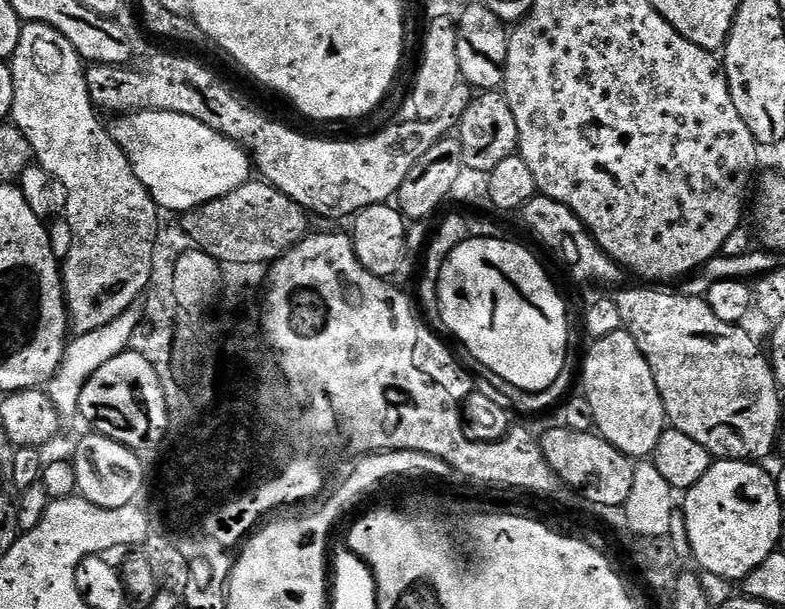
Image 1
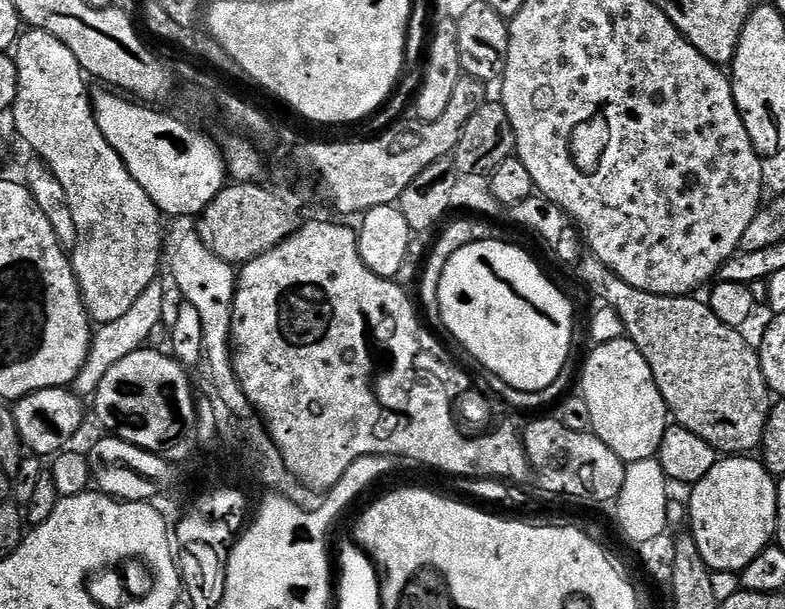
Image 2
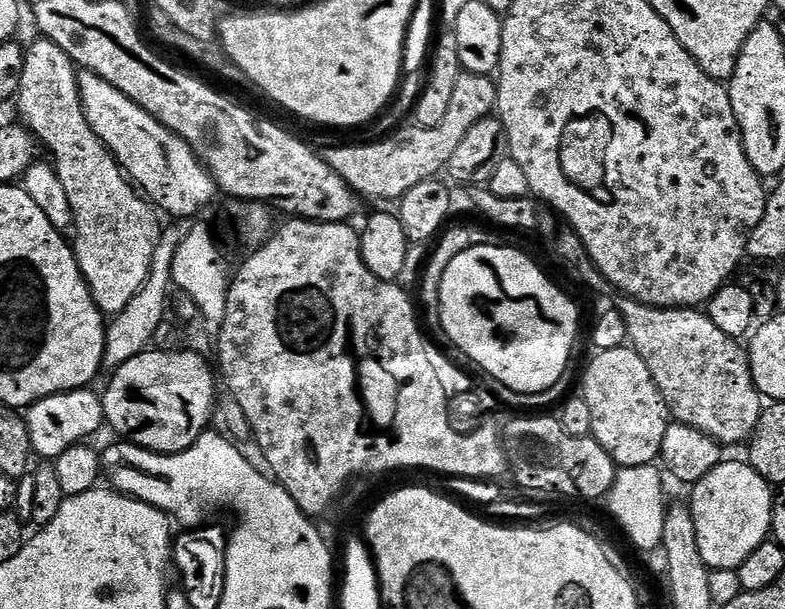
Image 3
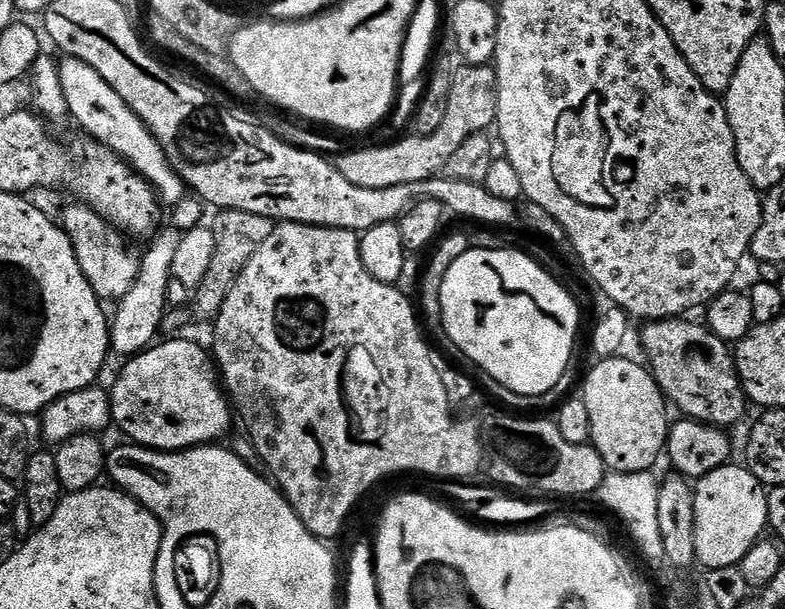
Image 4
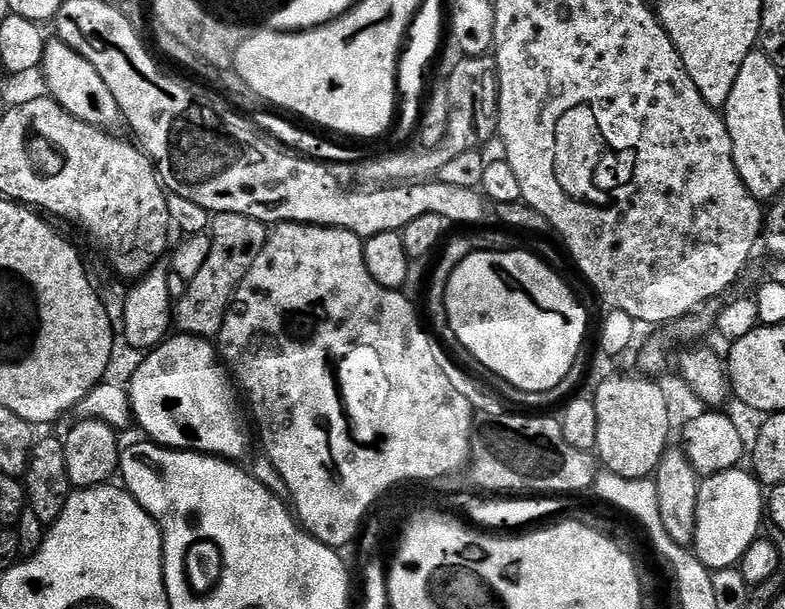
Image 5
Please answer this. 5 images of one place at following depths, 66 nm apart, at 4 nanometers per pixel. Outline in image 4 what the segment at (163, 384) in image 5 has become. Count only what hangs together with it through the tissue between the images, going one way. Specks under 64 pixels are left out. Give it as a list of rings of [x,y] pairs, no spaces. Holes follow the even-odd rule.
[[[170,338],[131,357],[110,391],[113,423],[139,447],[187,451],[224,437],[234,414],[211,358],[198,344]]]

